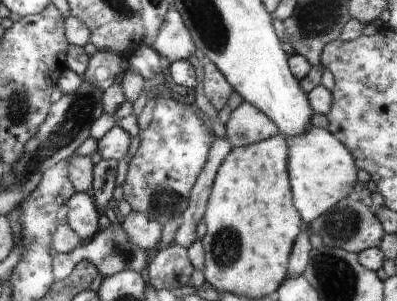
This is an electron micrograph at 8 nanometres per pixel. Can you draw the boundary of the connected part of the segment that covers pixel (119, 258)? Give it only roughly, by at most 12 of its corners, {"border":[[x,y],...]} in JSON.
{"border":[[119,224],[71,253],[55,254],[54,278],[83,260],[103,278],[143,272],[149,254]]}

